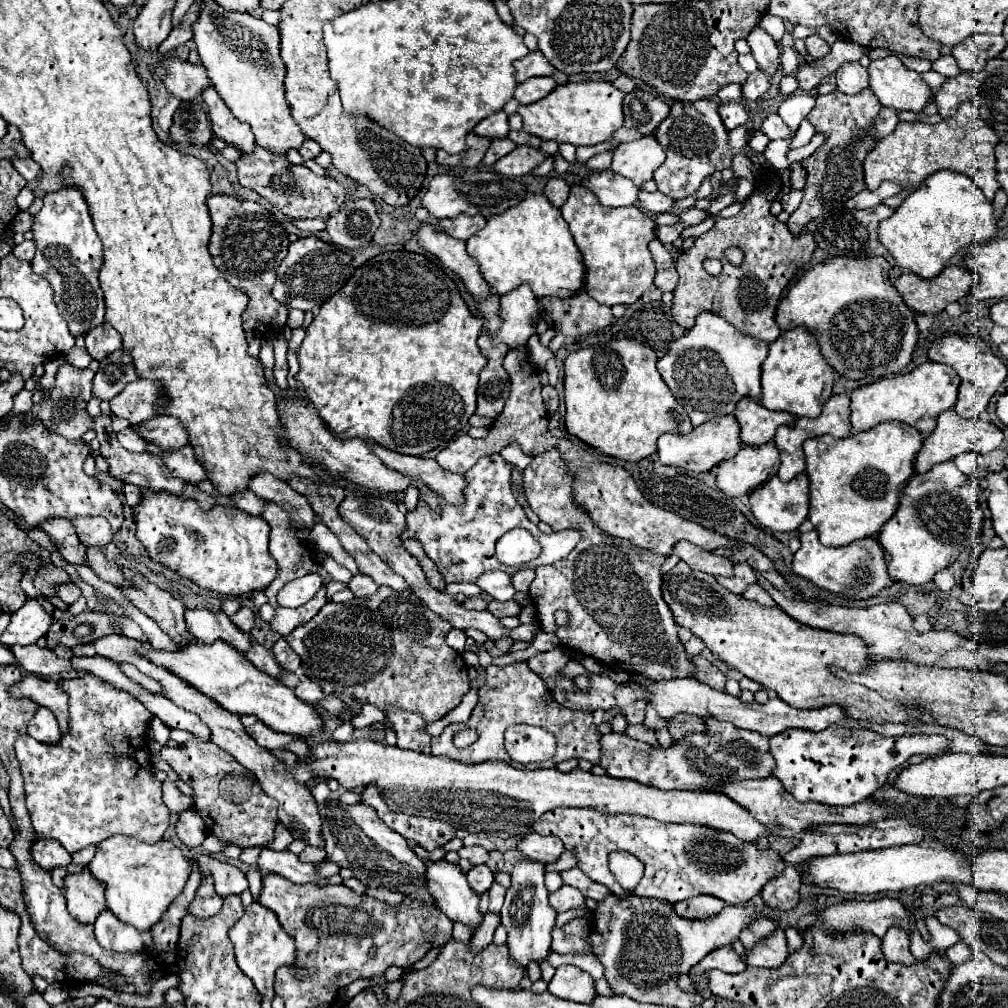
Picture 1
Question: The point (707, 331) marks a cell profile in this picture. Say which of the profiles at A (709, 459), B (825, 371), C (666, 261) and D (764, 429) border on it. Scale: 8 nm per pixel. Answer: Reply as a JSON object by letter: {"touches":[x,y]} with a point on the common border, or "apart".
{"A":{"touches":[712,418]},"B":{"touches":[760,371]},"C":"apart","D":{"touches":[741,398]}}

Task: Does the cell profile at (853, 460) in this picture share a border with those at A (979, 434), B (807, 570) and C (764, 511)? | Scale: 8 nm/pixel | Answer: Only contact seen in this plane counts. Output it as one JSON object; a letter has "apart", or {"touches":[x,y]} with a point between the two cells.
{"A":{"touches":[917,454]},"B":{"touches":[838,545]},"C":{"touches":[808,493]}}

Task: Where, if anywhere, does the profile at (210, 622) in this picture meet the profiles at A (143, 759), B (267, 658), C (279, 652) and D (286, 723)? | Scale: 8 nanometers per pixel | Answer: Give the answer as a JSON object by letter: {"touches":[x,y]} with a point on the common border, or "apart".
{"A":"apart","B":{"touches":[250,648]},"C":"apart","D":{"touches":[222,641]}}

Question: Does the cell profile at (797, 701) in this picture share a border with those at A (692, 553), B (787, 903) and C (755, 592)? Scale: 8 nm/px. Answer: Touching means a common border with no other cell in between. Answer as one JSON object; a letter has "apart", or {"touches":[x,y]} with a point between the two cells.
{"A":{"touches":[695,569]},"B":"apart","C":{"touches":[757,602]}}

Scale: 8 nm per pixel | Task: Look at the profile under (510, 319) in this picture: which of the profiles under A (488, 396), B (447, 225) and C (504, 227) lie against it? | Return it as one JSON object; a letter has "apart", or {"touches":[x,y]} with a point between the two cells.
{"A":{"touches":[499,342]},"B":"apart","C":{"touches":[519,285]}}

